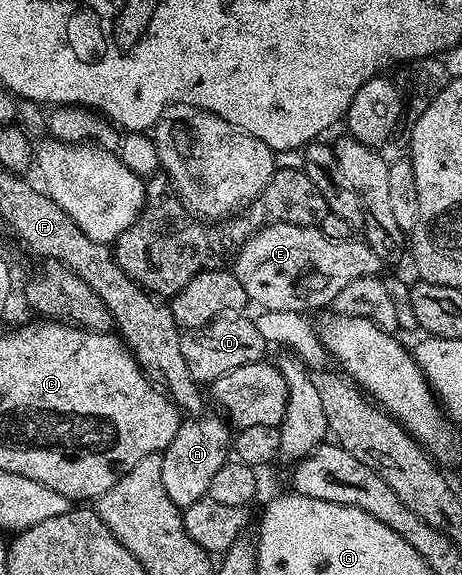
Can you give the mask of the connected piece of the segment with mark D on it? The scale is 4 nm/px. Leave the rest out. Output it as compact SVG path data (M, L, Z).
M228 314L224 315L220 318L214 318L212 321L208 323L208 325L201 327L199 330L190 330L186 331L185 333L182 333L181 335L181 342L180 342L180 351L183 352L183 358L185 359L187 363L188 371L191 372L191 376L193 379L195 379L196 382L199 384L211 384L215 379L222 378L223 375L226 375L227 372L234 371L235 368L243 367L244 364L249 364L253 362L258 362L264 357L264 350L267 350L267 344L263 340L262 336L259 335L259 330L256 326L256 323L252 319L245 319L241 318L245 317L239 314Z

